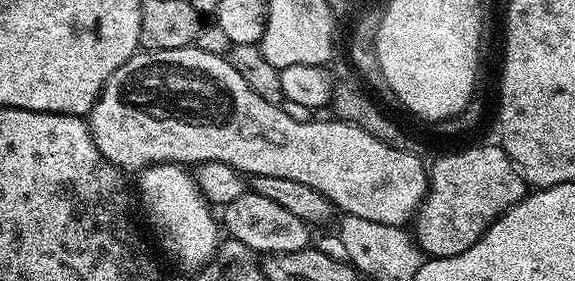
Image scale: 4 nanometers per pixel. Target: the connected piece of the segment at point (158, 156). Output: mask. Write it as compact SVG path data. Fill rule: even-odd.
M194 44L135 53L109 76L89 115L97 148L124 172L138 172L157 162L224 162L247 176L260 174L301 181L323 194L343 214L365 216L365 220L377 220L377 224L406 227L427 197L429 170L425 162L423 166L420 155L399 151L353 124L330 121L298 122L286 114L282 105L261 100L224 55L205 52Z

